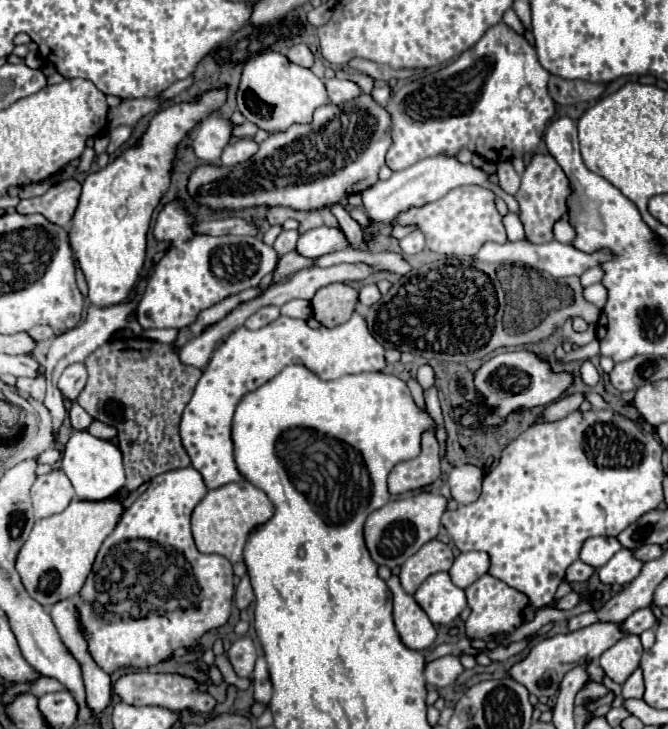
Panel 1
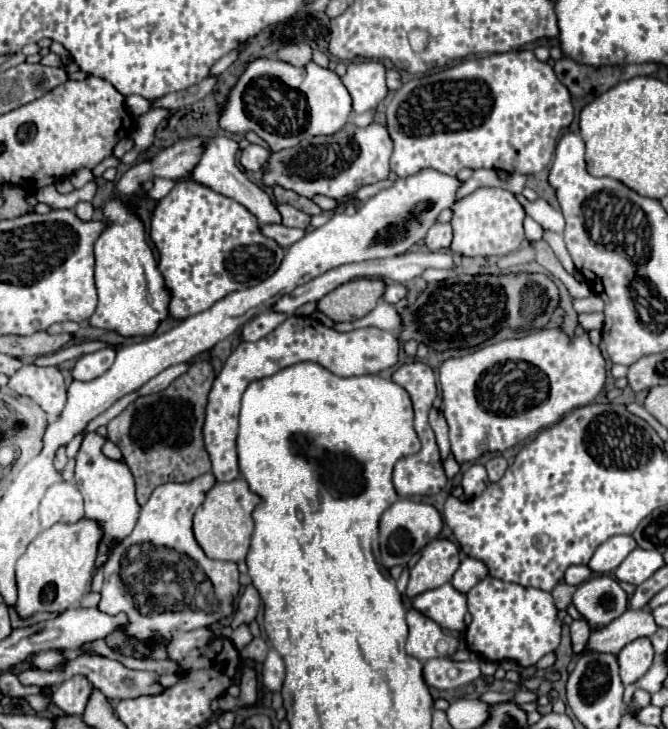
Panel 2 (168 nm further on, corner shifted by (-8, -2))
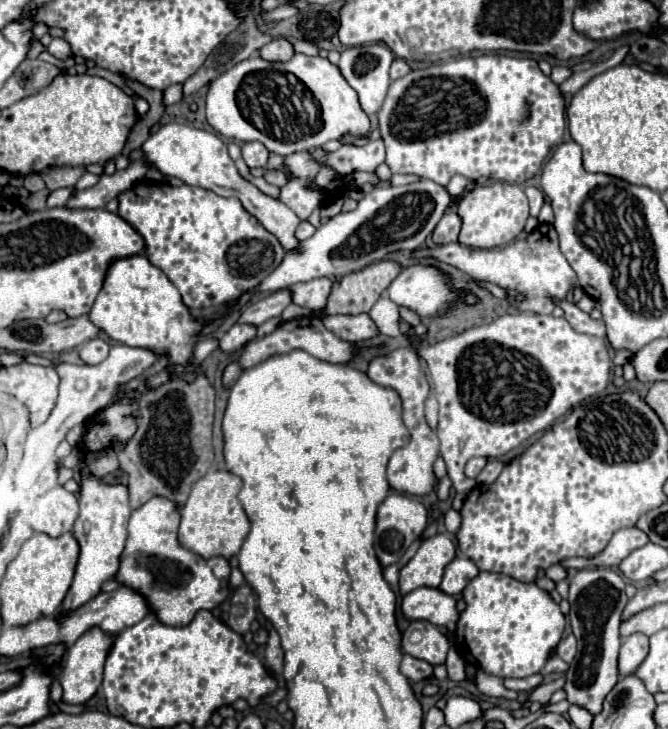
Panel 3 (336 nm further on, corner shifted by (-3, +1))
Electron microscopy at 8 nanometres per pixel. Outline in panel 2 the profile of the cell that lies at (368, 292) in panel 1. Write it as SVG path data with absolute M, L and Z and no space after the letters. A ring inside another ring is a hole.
M390 283L384 291L384 301L388 303L398 303L400 299L404 299L408 295L408 289L402 283Z

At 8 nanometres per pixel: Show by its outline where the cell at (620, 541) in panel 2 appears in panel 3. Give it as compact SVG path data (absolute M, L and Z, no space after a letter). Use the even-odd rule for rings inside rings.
M623 528L619 532L613 534L613 538L609 540L607 548L603 548L603 552L595 554L595 556L587 556L587 558L569 558L563 560L561 564L567 570L583 570L583 568L613 568L617 566L627 554L631 554L633 550L645 546L649 540L647 536L639 530L639 528Z

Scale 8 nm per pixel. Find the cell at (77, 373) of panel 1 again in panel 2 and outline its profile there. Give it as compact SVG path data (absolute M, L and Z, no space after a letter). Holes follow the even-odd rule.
M104 347L100 351L94 351L94 353L88 353L88 355L82 355L76 361L76 367L74 367L72 375L74 375L74 379L96 379L104 371L108 371L108 367L114 363L114 357L116 357L116 351L110 349L110 347Z

